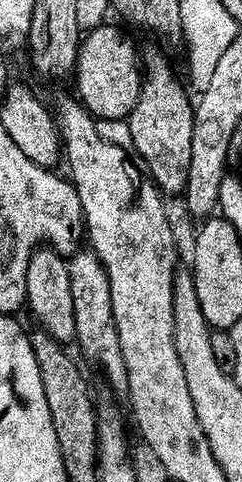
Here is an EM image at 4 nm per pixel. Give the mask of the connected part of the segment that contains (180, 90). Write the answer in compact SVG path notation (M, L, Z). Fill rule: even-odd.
M150 46L146 51L141 51L140 66L142 91L128 119L134 145L133 153L142 157L152 182L163 195L181 195L186 189L188 164L192 164L192 98L186 95L187 87L184 82L182 87L182 82L174 75L169 60L156 47Z

